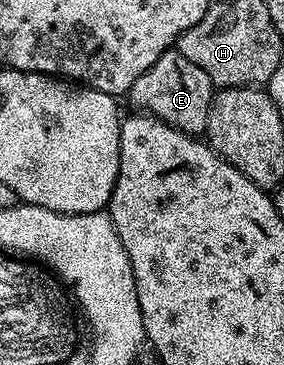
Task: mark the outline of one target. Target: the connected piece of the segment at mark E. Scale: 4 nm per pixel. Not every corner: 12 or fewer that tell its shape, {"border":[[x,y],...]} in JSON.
{"border":[[172,47],[137,75],[136,110],[203,135],[217,87]]}

